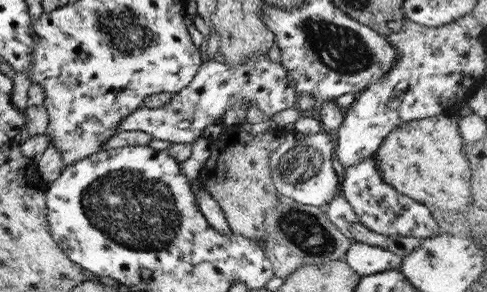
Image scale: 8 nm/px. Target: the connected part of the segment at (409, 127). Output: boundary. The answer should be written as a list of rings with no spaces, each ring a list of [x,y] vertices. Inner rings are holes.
[[[435,115],[401,123],[373,153],[381,177],[403,195],[443,211],[463,213],[471,203],[471,168],[459,134],[458,115]]]

